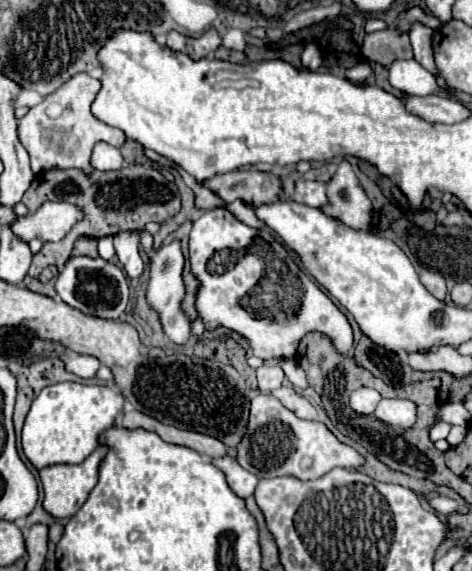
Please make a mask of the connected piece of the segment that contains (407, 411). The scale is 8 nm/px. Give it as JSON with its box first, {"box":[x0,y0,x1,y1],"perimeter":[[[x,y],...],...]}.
{"box":[375,400,415,428],"perimeter":[[[381,400],[375,416],[393,426],[411,428],[415,424],[415,404],[409,400]]]}

